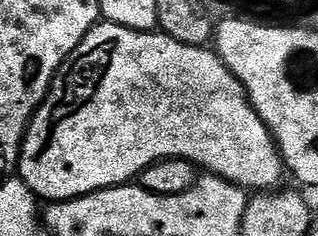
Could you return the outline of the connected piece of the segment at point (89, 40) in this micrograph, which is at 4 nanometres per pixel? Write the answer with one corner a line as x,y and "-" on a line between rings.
107,20
101,21
80,41
76,51
72,53
70,65
59,75
58,84
53,85
48,95
44,97
43,104
36,110
36,115
28,126
28,133
24,136
24,145
20,148
19,177
32,189
32,193
41,199
69,202
72,198
81,198
111,186
131,183
139,179
140,173
146,168
150,168
156,162
163,162
165,158
187,158
197,167
205,166
208,169
205,171
254,192
268,192
279,187
280,177
286,174
283,157
276,145
276,139
272,137
270,127
261,120
258,111
252,107
244,83
236,77
235,72
225,64
219,54
202,46
192,46
189,42
180,42
163,32
131,30

